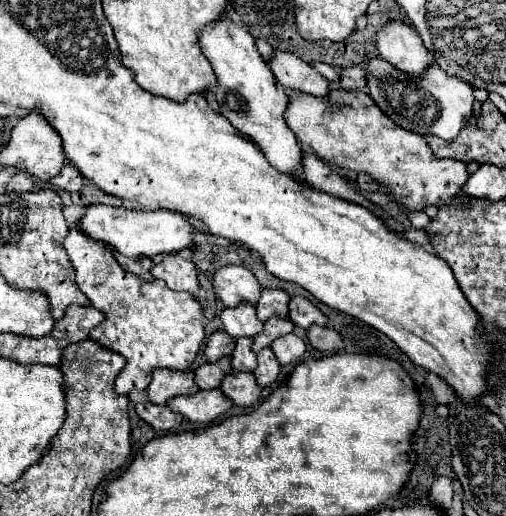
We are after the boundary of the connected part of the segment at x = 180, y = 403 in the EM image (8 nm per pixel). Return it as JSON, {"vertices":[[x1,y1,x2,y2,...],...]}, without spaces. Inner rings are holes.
{"vertices":[[199,389,193,395,181,395,167,403,167,407,175,413,181,413,193,423,211,423,225,411,229,411,233,405,231,399,227,399,219,389]]}

